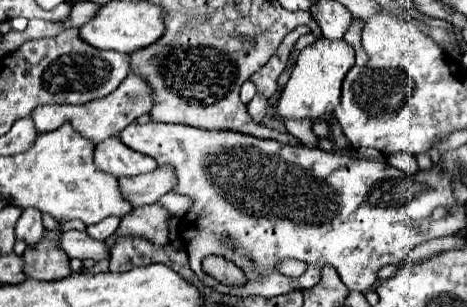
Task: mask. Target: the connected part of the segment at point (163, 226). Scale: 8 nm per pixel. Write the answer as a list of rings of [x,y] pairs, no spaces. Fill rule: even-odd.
[[[159,204],[133,208],[127,216],[123,216],[117,232],[105,240],[105,246],[111,250],[113,242],[117,242],[117,238],[121,238],[121,236],[149,238],[153,244],[165,246],[169,242],[169,230],[167,230],[169,216],[171,214],[165,208],[161,208]]]

